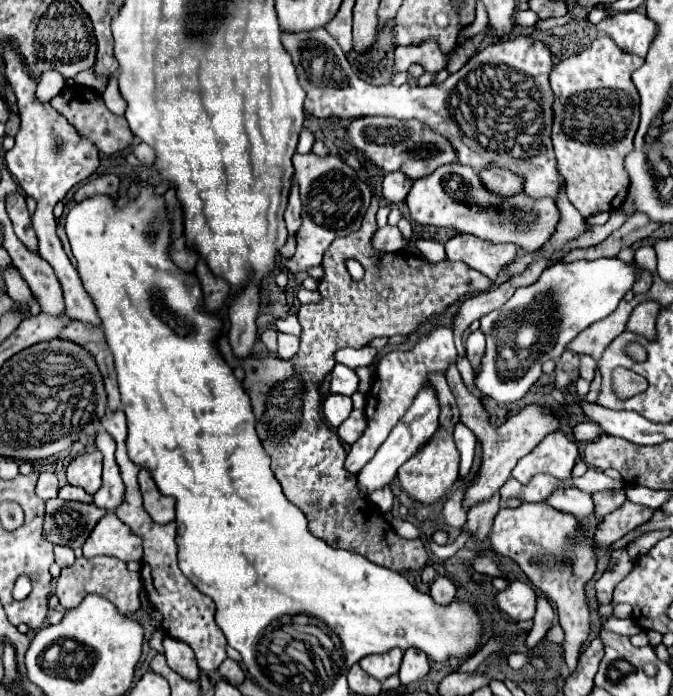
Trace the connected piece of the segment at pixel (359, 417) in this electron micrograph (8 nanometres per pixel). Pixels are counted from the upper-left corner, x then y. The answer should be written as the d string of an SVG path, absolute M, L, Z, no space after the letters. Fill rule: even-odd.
M354 410L350 416L338 427L338 437L352 445L356 443L356 439L364 433L364 429L367 427L366 417L361 411Z

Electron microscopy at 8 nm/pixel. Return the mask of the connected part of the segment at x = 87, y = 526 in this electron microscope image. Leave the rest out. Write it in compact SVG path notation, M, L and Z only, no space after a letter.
M50 499L46 503L46 521L44 521L44 537L54 545L66 547L82 547L90 537L96 523L106 515L94 503L78 503L78 501L62 501Z

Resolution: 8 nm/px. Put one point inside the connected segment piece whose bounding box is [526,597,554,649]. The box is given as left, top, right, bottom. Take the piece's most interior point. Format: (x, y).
(544, 616)

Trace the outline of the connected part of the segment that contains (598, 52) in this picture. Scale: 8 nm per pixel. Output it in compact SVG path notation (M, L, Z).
M598 37L586 51L560 61L550 73L550 87L554 93L552 145L558 159L558 171L566 181L566 195L582 215L618 211L628 193L630 177L624 169L624 157L634 149L634 135L640 121L640 97L630 75L642 63L644 59L636 55L624 55L624 51L612 45L612 39Z

